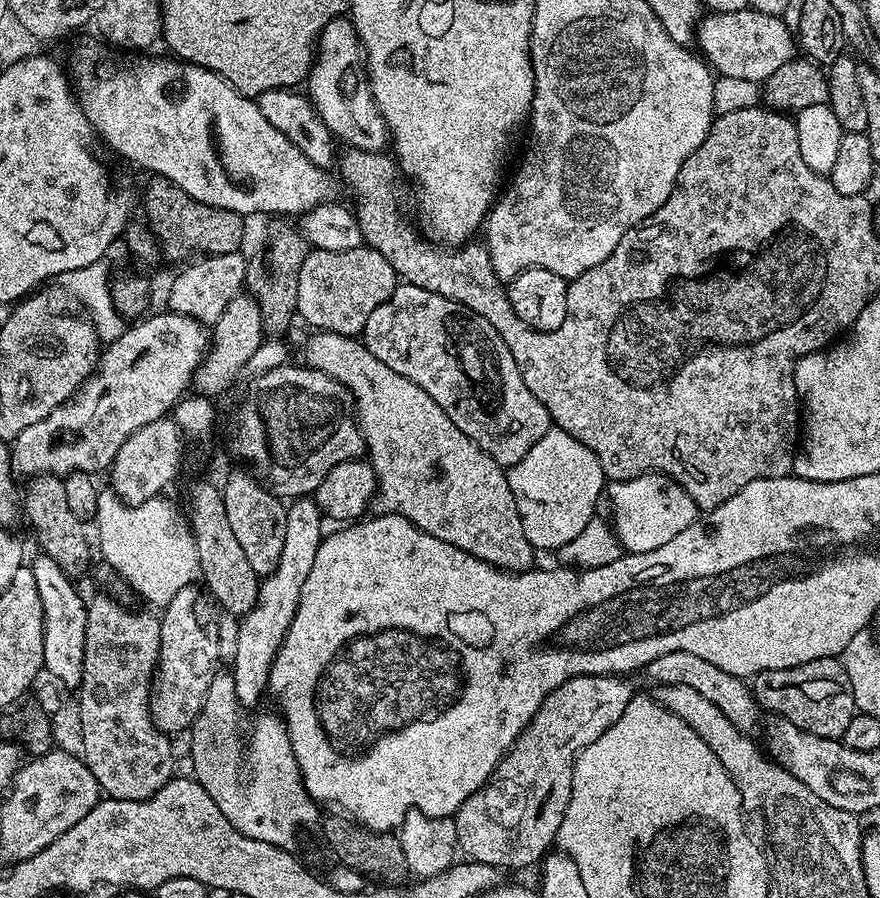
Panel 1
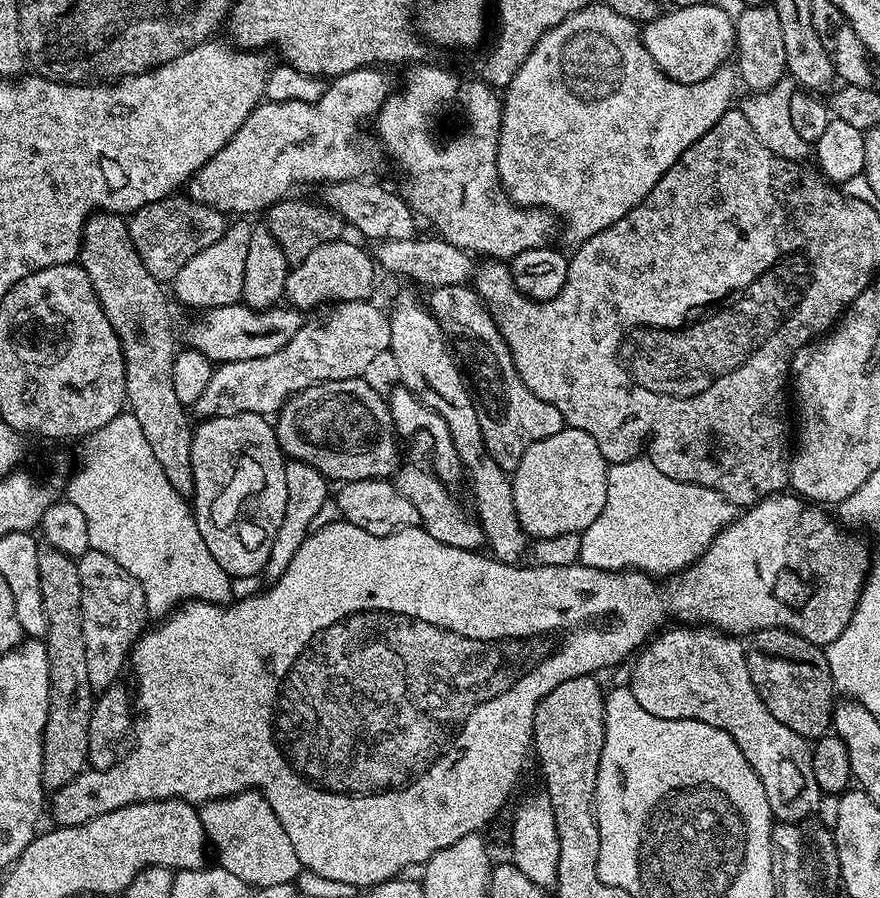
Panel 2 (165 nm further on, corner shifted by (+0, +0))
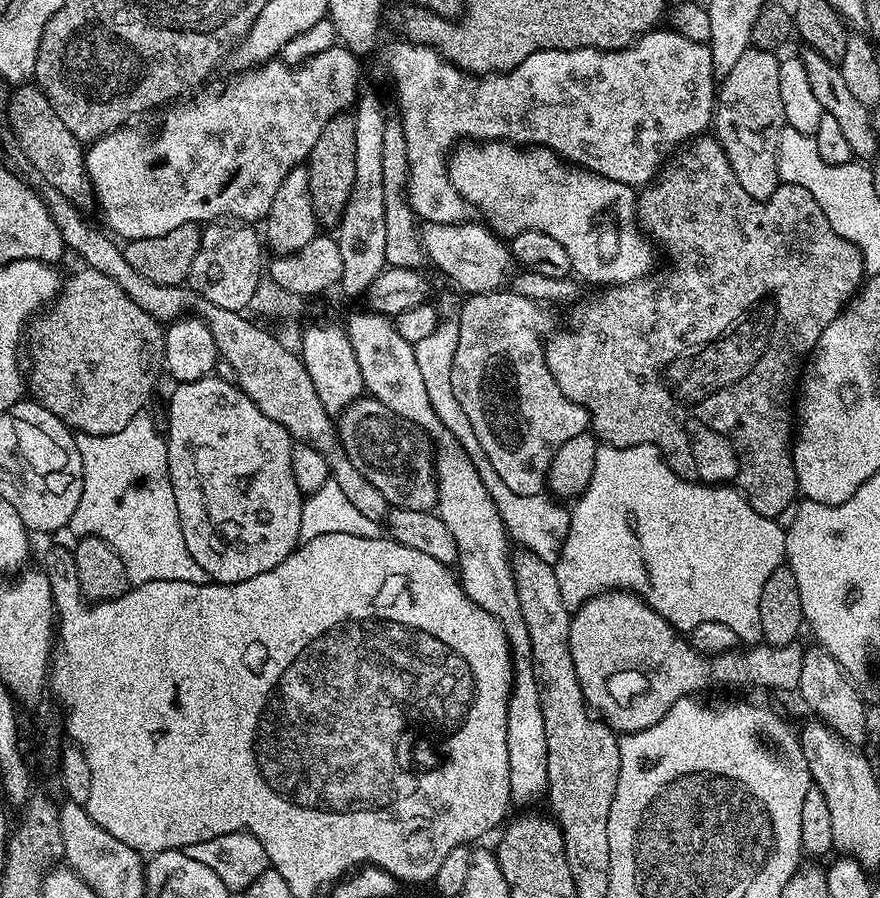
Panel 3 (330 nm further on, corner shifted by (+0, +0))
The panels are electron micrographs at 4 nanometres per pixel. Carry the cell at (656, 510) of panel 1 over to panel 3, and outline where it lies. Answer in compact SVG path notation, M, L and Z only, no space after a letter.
M600 444L594 454L594 474L585 490L575 503L571 505L570 530L566 534L566 542L560 551L560 557L554 565L556 577L558 578L558 590L562 594L562 602L569 608L575 610L580 608L591 596L597 596L599 592L610 592L623 590L633 592L635 596L647 602L649 606L666 622L670 622L673 628L681 634L691 634L695 628L702 626L702 622L722 622L722 626L730 626L734 630L737 641L748 646L755 646L762 640L762 622L760 621L760 603L762 602L762 586L766 586L766 578L774 574L785 563L786 538L785 529L780 528L781 521L771 516L758 514L746 502L742 493L737 492L731 486L713 486L701 484L690 480L684 480L674 475L667 460L660 454L660 449L652 444L642 446L626 446L615 448L609 444Z

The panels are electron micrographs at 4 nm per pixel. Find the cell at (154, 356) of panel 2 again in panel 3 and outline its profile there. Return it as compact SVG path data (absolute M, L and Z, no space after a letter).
M25 82L15 89L8 100L8 124L16 135L15 143L24 152L31 164L31 171L40 175L43 183L64 195L80 210L92 208L94 193L92 183L84 169L85 145L62 123L62 118L54 114L54 106L44 97L39 87Z

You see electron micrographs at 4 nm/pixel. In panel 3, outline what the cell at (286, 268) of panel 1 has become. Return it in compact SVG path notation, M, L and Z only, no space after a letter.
M341 114L330 118L326 126L322 126L322 134L318 134L318 142L314 142L314 150L310 150L306 161L308 170L308 193L314 206L314 214L321 225L328 230L339 225L344 207L348 201L348 191L354 182L354 122L355 115Z

